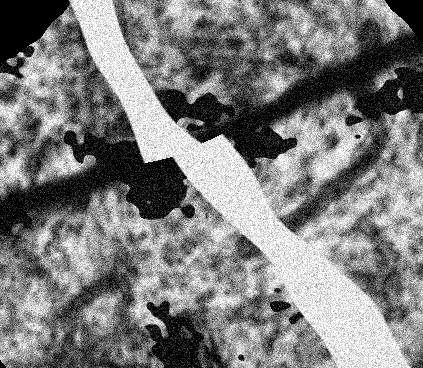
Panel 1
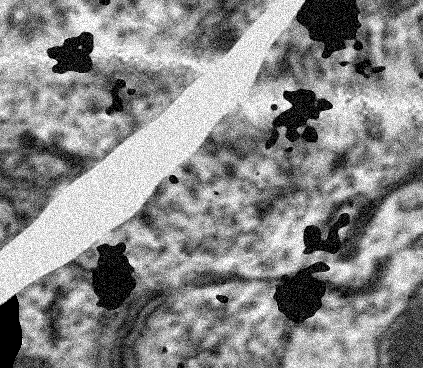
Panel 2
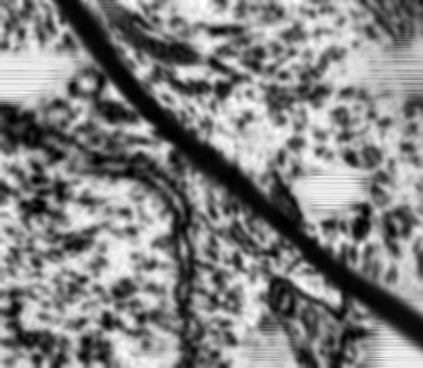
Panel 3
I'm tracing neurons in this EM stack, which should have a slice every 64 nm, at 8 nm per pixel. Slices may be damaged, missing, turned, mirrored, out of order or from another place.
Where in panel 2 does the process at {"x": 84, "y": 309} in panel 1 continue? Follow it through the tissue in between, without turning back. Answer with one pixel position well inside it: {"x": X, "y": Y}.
{"x": 49, "y": 165}

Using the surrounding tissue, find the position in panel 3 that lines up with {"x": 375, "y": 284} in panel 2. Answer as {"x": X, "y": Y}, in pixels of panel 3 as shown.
{"x": 238, "y": 25}

